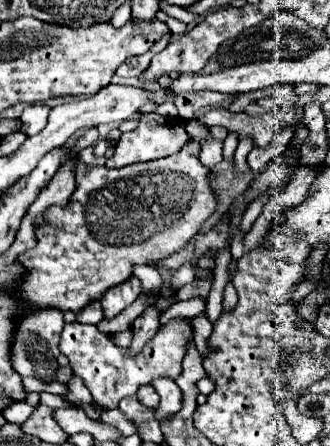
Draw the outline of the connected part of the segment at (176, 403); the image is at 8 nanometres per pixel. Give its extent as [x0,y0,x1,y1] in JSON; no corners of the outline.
[152,378,182,420]

